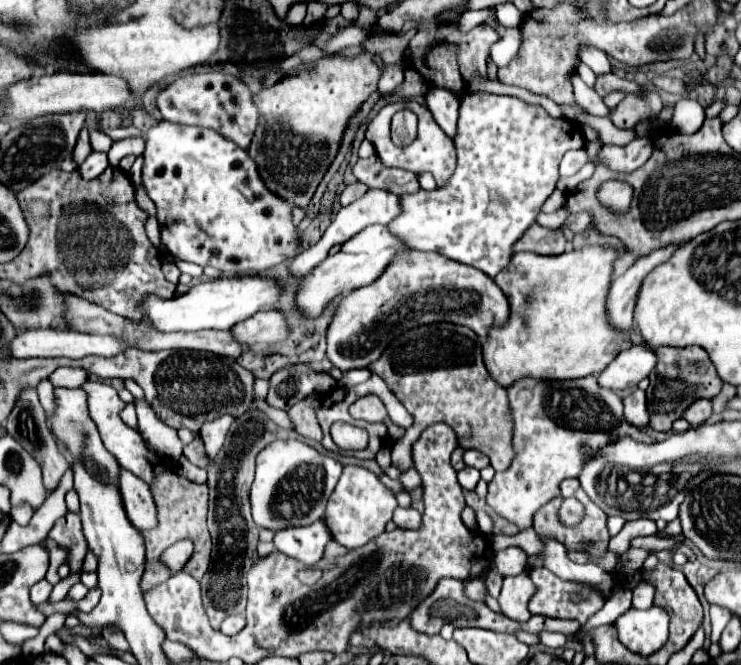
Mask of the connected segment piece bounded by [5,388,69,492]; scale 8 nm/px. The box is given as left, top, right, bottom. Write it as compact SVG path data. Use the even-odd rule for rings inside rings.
M25 388L25 390L21 392L21 396L19 396L15 408L13 408L13 412L11 412L9 418L7 418L5 428L7 428L7 432L39 462L39 466L41 466L41 470L43 470L43 484L45 484L45 488L47 488L49 492L55 490L55 488L59 486L61 476L63 476L65 470L69 468L69 462L63 458L63 454L61 454L59 448L57 448L55 436L53 436L53 432L51 432L49 426L47 426L45 412L43 412L43 408L41 408L41 404L39 404L39 398L37 398L35 388Z

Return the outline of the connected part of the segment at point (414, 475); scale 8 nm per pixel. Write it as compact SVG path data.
M409 468L409 470L401 476L401 482L405 484L407 490L415 490L417 486L421 486L421 474L419 474L415 468Z

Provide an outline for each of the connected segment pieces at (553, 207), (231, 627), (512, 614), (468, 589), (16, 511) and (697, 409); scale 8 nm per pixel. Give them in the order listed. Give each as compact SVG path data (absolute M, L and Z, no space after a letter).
M555 190L543 204L543 212L557 212L563 204L565 204L565 194L561 190Z
M227 616L221 624L221 632L227 636L235 636L245 628L245 624L247 624L245 616Z
M526 570L516 576L504 577L501 594L497 598L501 612L513 620L526 622L531 617L528 603L533 592L535 586Z
M465 580L465 596L471 600L483 600L485 598L485 584L481 580Z
M23 504L23 506L13 506L11 508L11 518L17 522L17 524L29 524L29 520L31 520L31 516L33 516L33 510L27 506L27 504Z
M695 400L685 412L683 412L683 418L687 420L687 422L691 422L693 426L697 426L697 424L701 424L701 422L705 422L709 416L711 416L711 402L709 400Z

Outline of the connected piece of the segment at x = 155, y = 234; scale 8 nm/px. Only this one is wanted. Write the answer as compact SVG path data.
M149 216L147 222L145 222L145 230L147 230L147 236L151 240L151 244L155 248L161 246L161 238L159 238L159 224L157 224L157 218L155 216Z

